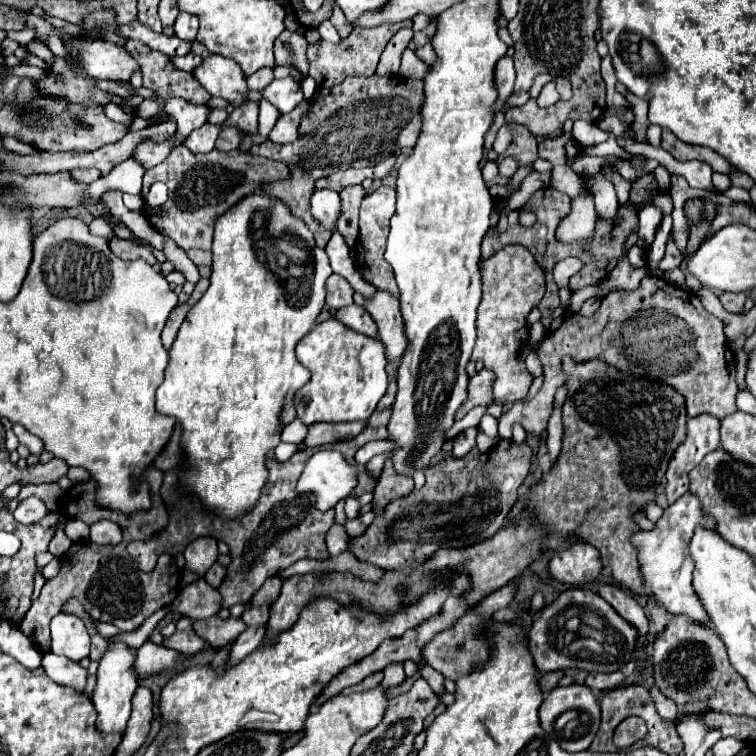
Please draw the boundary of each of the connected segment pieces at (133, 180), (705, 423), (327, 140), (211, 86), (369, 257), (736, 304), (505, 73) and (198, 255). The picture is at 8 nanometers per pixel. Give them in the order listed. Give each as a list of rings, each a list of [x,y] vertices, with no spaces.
[[[129,158],[116,165],[106,177],[100,177],[98,181],[90,183],[88,195],[98,197],[110,189],[118,189],[122,193],[132,193],[132,195],[141,195],[143,188],[143,176],[146,170],[142,164],[135,162],[135,159]]]
[[[708,413],[690,417],[686,421],[686,439],[676,447],[666,471],[666,497],[670,505],[688,491],[688,471],[716,447],[720,447],[720,419]]]
[[[354,77],[346,79],[346,83],[342,83],[340,87],[332,87],[332,91],[316,91],[310,103],[310,111],[300,123],[300,135],[294,143],[276,145],[272,141],[264,141],[248,149],[250,155],[280,159],[290,169],[290,175],[286,179],[276,183],[262,183],[260,187],[256,187],[254,193],[268,195],[290,205],[292,215],[302,219],[306,227],[310,227],[310,231],[314,233],[316,245],[326,247],[330,233],[324,231],[312,219],[312,215],[308,215],[308,195],[312,195],[314,183],[320,177],[334,173],[334,169],[374,165],[402,147],[414,147],[422,129],[422,103],[424,83],[418,79],[402,77]]]
[[[208,55],[192,69],[192,75],[212,97],[226,99],[236,107],[246,99],[246,77],[232,59]]]
[[[380,187],[374,193],[366,195],[360,207],[360,235],[356,241],[356,265],[366,281],[370,281],[376,289],[388,291],[398,297],[398,287],[392,275],[392,267],[384,259],[384,249],[386,249],[386,239],[388,239],[388,229],[390,229],[390,217],[394,213],[396,205],[396,191],[390,187]]]
[[[722,293],[720,301],[722,301],[726,311],[740,313],[744,307],[744,301],[746,301],[746,293]]]
[[[500,57],[496,67],[494,67],[494,85],[498,91],[498,99],[494,103],[494,113],[498,113],[498,109],[504,105],[504,101],[512,95],[512,83],[514,83],[516,71],[514,71],[514,63],[512,57]]]
[[[188,249],[186,251],[186,255],[194,261],[194,265],[206,265],[206,267],[210,267],[212,265],[212,259],[210,259],[210,253],[208,251],[202,251],[202,249]]]

